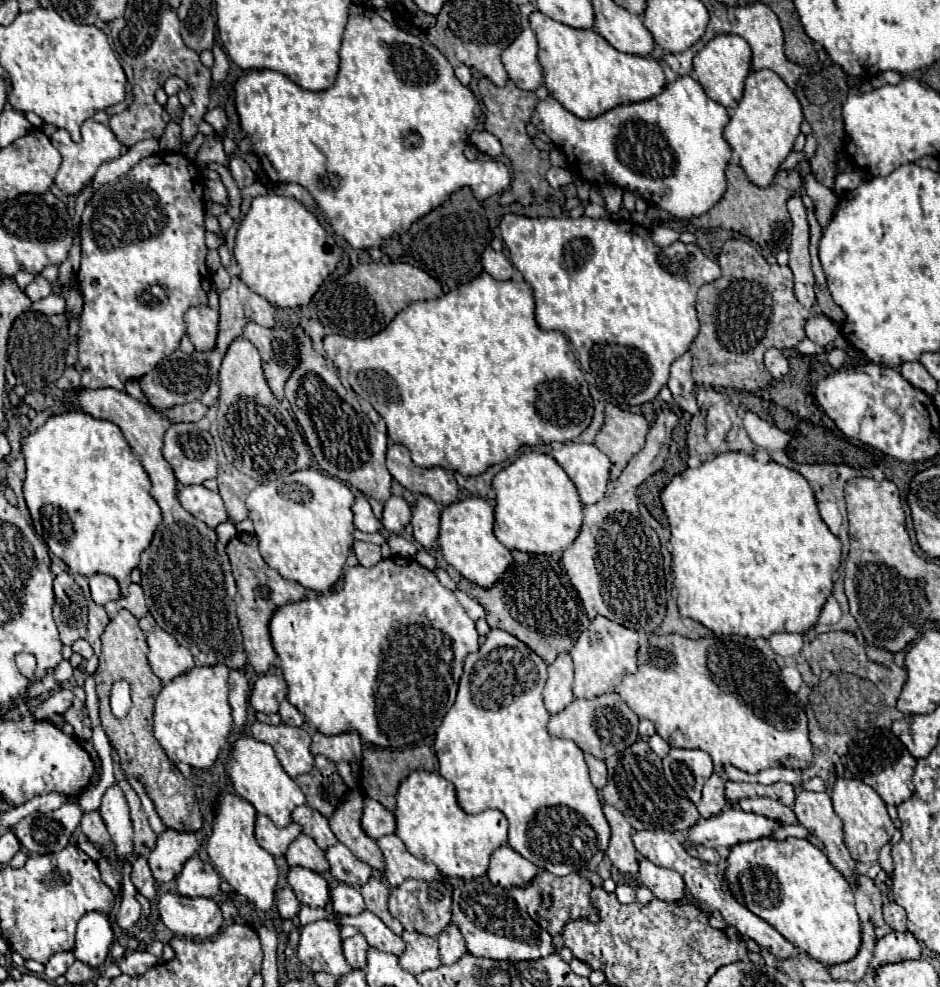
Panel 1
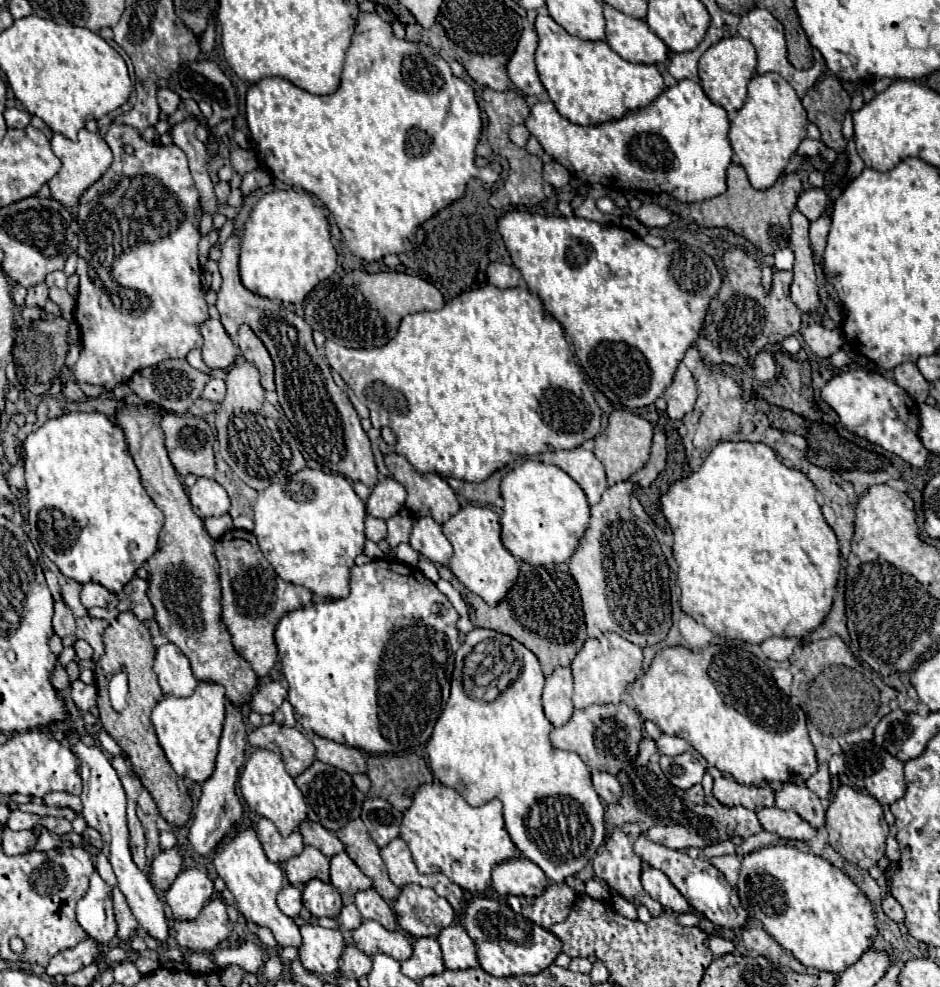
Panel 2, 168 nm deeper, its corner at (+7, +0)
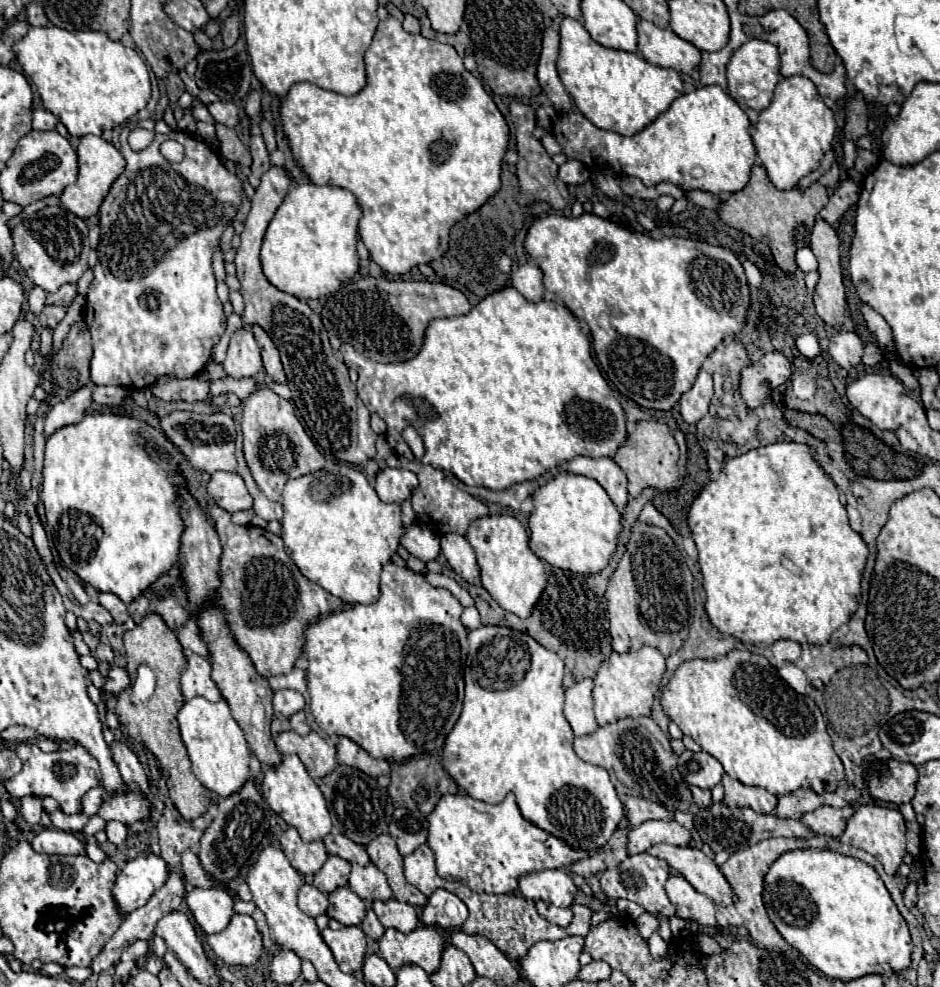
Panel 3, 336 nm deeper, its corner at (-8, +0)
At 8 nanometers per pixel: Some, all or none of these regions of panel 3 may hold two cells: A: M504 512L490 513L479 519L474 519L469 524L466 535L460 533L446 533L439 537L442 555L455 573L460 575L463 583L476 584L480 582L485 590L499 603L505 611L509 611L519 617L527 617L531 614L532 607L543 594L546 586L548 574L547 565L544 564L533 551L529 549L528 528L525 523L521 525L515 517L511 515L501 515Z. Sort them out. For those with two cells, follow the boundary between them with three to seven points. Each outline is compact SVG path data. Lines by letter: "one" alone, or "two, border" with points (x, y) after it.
A: two, border (464, 535), (474, 552), (480, 581)

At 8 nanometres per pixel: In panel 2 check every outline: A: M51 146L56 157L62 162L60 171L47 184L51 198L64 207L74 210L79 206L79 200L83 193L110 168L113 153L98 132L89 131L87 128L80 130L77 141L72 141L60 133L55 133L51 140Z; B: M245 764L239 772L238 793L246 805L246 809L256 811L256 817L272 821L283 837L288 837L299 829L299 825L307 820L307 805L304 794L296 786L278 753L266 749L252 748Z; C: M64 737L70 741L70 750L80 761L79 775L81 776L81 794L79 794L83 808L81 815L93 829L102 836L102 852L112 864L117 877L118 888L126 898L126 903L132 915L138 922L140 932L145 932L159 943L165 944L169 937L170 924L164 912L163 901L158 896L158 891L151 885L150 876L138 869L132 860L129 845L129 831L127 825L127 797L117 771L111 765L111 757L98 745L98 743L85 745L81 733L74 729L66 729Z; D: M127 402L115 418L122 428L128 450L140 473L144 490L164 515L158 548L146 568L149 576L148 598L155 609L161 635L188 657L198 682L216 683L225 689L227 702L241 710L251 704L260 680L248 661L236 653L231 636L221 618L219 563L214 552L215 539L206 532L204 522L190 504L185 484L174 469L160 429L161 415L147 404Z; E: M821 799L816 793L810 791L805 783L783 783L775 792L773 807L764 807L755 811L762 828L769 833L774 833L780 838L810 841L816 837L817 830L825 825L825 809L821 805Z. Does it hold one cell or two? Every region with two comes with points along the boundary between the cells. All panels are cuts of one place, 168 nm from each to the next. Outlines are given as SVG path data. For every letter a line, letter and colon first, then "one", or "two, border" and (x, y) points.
A: one
B: one
C: one
D: one
E: two, border (774, 806), (795, 811), (817, 829)

